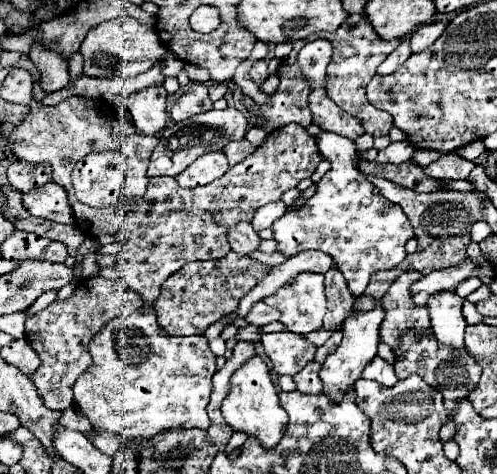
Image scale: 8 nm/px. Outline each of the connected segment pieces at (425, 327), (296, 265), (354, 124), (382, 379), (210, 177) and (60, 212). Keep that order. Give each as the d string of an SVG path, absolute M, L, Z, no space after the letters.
M415 272L401 274L381 298L381 308L385 310L385 318L379 334L381 340L389 344L389 348L399 346L399 338L405 330L415 330L417 334L431 332L431 324L429 324L431 320L427 308L415 306L409 294L409 286L419 278L421 276Z
M307 250L307 252L301 252L289 260L285 260L281 266L275 266L271 274L267 274L241 302L239 302L239 314L237 318L245 318L247 316L247 310L263 300L267 294L275 292L279 286L283 286L285 282L289 282L291 278L295 278L297 274L301 272L319 272L319 274L325 274L327 270L331 270L335 264L333 264L333 258L325 252L317 252L317 250Z
M315 86L313 92L309 94L309 108L311 108L311 114L313 114L313 124L317 124L325 132L333 132L333 134L345 136L349 140L355 140L361 134L365 134L363 124L355 116L343 112L325 94L323 86Z
M375 356L373 358L373 362L363 370L363 378L367 378L367 380L375 380L375 382L379 382L379 384L383 384L383 386L395 386L397 384L397 374L395 374L395 370L393 370L393 366L391 364L387 364L383 358L379 358L379 356Z
M207 152L201 158L197 158L191 166L183 170L175 180L183 188L195 188L195 186L205 186L211 184L213 180L221 178L229 170L227 158L223 152Z
M47 182L47 186L29 190L23 194L23 206L31 216L55 220L61 224L73 224L73 210L67 200L67 192L63 186L55 182Z

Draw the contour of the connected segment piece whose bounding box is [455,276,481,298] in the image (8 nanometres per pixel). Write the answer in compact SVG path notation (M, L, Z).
M471 276L471 278L467 278L465 282L461 282L457 288L455 288L455 292L459 294L459 296L467 296L467 294L471 294L473 290L477 290L481 286L481 280L477 278L477 276Z

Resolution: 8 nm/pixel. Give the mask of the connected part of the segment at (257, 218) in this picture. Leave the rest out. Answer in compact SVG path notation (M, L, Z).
M279 200L279 202L273 202L273 204L267 204L267 206L261 206L261 208L255 212L251 224L253 224L253 228L255 228L257 232L259 232L259 230L265 230L265 228L271 228L271 224L273 224L277 218L281 218L285 212L287 212L287 206L285 206L281 200Z

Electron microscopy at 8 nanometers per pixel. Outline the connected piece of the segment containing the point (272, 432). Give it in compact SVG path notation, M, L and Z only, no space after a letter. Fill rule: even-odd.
M255 356L251 358L251 362L245 362L231 378L231 392L229 396L223 400L223 406L221 406L221 412L223 412L223 418L225 422L235 430L235 432L245 432L247 436L255 436L259 440L259 444L267 450L273 450L281 438L283 438L283 432L287 428L287 422L289 422L289 416L287 412L283 410L283 406L279 404L279 398L277 398L277 390L271 382L271 376L269 376L269 370L265 366L265 362Z

